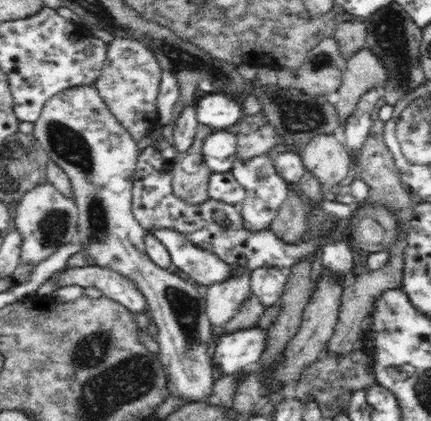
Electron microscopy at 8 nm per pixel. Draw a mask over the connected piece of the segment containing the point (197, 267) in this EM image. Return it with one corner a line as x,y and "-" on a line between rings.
168,229
150,232
167,247
172,264
187,273
198,286
208,287
214,282
224,281
234,271
234,265
223,262
216,254
196,248
179,232

